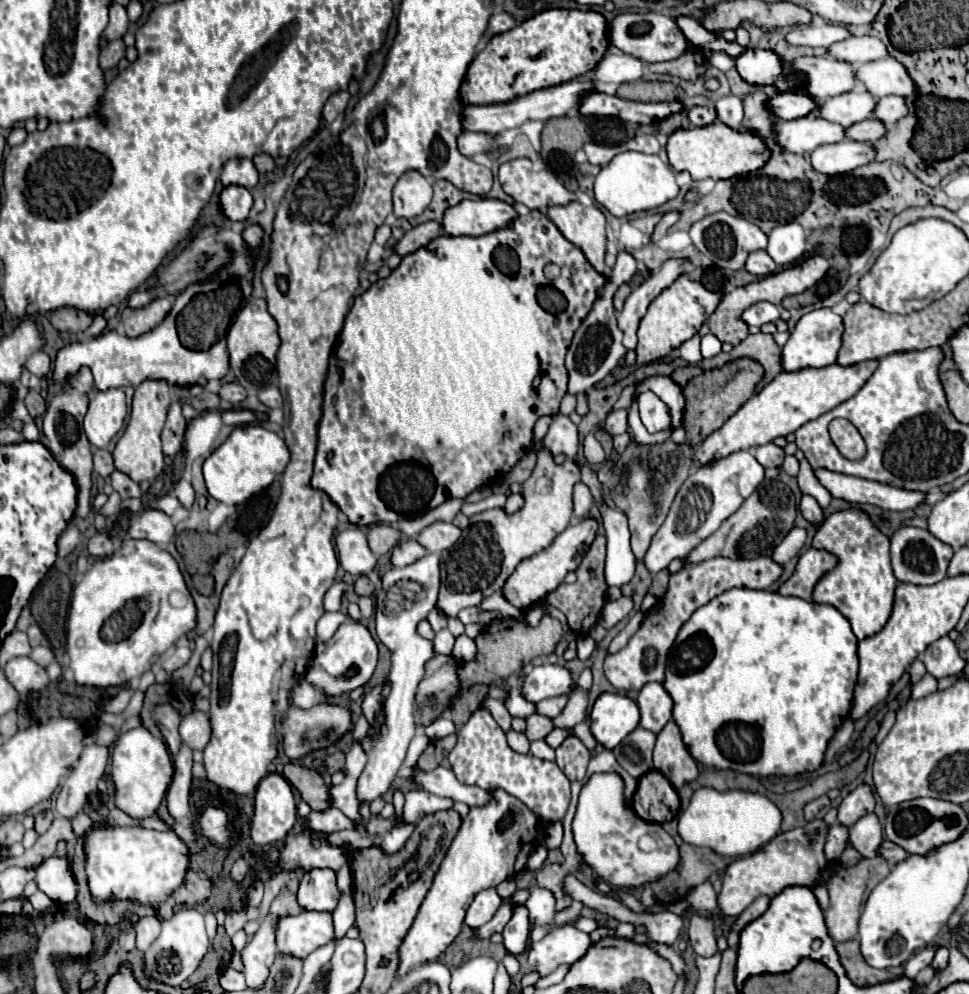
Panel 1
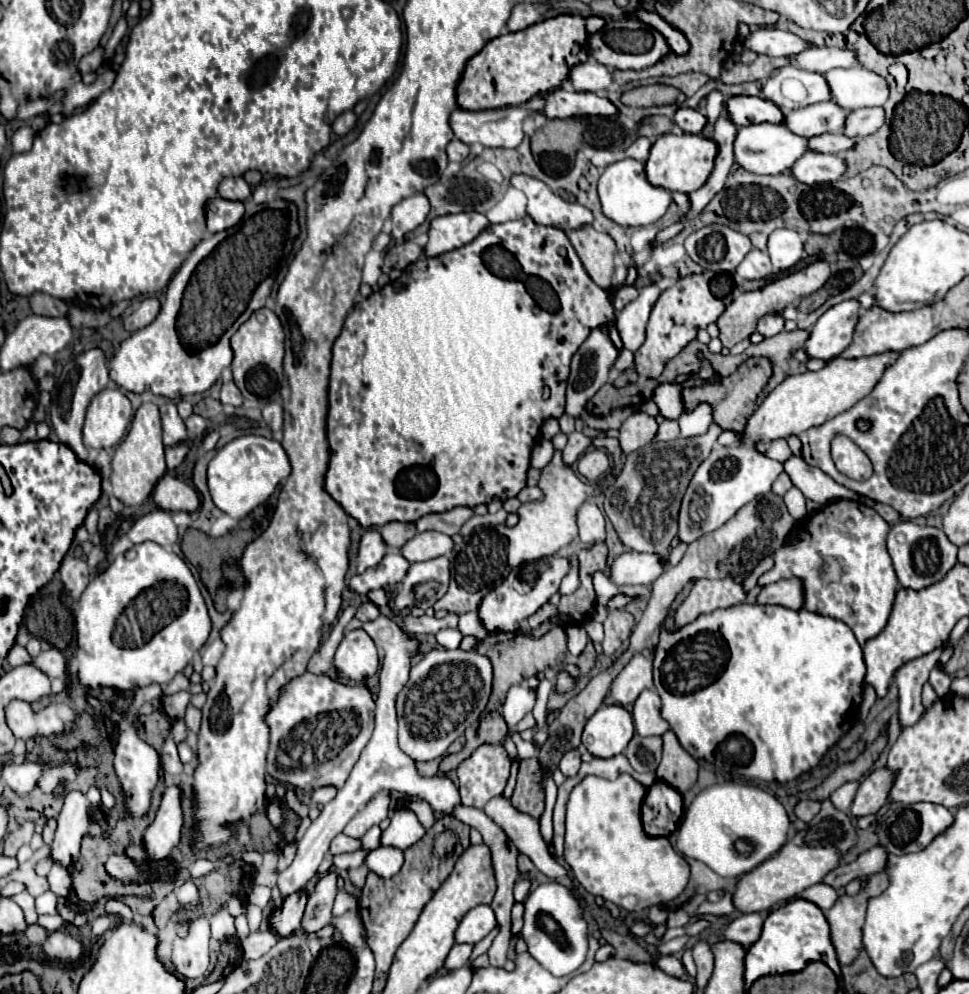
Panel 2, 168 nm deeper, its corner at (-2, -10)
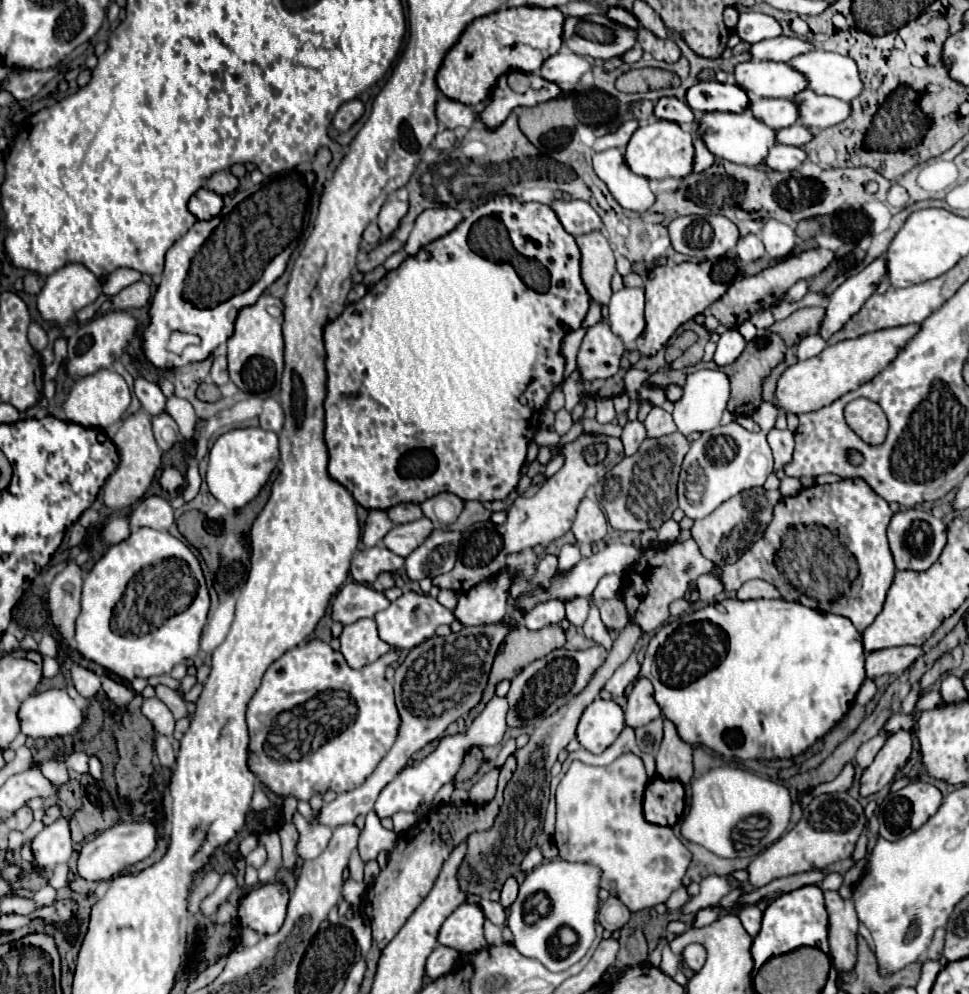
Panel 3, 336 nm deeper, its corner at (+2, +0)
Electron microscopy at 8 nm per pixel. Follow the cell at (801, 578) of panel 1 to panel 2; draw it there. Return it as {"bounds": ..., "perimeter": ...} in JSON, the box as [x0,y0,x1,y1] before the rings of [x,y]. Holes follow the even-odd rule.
{"bounds":[757,578,803,610],"perimeter":[[[789,578],[763,586],[757,596],[757,604],[779,604],[799,610],[803,606],[803,584],[797,578]]]}

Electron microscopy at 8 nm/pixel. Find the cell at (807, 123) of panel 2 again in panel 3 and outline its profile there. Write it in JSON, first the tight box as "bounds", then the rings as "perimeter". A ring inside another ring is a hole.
{"bounds":[749,98,799,128],"perimeter":[[[769,98],[769,100],[751,100],[749,112],[765,122],[771,128],[787,128],[799,120],[797,104],[793,104],[793,98]]]}

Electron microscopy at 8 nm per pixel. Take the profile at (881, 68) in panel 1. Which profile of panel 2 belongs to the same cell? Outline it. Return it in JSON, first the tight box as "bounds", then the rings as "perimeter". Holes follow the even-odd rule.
{"bounds":[823,66,889,110],"perimeter":[[[863,66],[833,68],[823,76],[829,84],[833,102],[843,110],[883,106],[889,98],[887,82]]]}

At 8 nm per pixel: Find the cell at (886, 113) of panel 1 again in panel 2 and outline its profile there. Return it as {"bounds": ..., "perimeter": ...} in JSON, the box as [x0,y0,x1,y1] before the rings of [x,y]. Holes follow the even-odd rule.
{"bounds":[843,108,885,138],"perimeter":[[[861,108],[861,110],[851,110],[845,118],[843,134],[849,138],[857,136],[869,136],[873,130],[881,128],[881,122],[885,120],[883,108]]]}

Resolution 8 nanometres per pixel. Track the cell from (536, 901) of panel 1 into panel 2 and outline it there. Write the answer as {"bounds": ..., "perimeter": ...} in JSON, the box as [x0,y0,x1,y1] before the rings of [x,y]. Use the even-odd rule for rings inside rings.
{"bounds":[521,880,589,976],"perimeter":[[[551,880],[531,890],[523,904],[525,904],[525,914],[523,914],[521,938],[527,944],[527,952],[553,976],[573,974],[585,962],[589,950],[589,942],[587,942],[589,924],[585,920],[581,902],[575,896],[573,888],[567,888]]]}

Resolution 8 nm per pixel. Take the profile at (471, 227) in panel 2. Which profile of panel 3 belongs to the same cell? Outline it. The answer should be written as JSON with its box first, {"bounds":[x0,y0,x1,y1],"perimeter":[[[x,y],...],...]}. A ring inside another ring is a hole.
{"bounds":[405,206,463,256],"perimeter":[[[449,206],[421,212],[419,218],[415,220],[415,228],[411,236],[405,242],[405,252],[409,256],[417,254],[425,244],[453,232],[453,228],[461,224],[461,220],[463,220],[463,214],[457,208],[449,208]]]}

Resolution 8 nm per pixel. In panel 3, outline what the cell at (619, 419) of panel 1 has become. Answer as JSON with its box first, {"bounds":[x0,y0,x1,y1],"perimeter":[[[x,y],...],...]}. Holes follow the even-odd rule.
{"bounds":[621,420,647,456],"perimeter":[[[633,420],[633,422],[627,422],[623,426],[623,434],[621,434],[621,442],[625,446],[625,456],[631,456],[637,452],[639,444],[645,440],[647,436],[647,430],[645,430],[645,424],[639,422],[639,420]]]}

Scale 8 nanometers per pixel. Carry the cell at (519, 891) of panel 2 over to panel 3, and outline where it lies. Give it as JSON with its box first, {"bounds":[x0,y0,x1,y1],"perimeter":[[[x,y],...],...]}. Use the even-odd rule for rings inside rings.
{"bounds":[520,846,543,872],"perimeter":[[[535,846],[527,852],[521,865],[520,870],[526,872],[528,869],[534,869],[540,865],[543,860],[540,846]]]}

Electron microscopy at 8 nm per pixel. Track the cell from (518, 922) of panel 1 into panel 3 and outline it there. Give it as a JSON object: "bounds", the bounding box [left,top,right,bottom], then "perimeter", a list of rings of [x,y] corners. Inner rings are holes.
{"bounds":[501,876,517,908],"perimeter":[[[511,876],[501,888],[501,904],[503,904],[503,908],[509,908],[515,898],[517,898],[517,880]]]}

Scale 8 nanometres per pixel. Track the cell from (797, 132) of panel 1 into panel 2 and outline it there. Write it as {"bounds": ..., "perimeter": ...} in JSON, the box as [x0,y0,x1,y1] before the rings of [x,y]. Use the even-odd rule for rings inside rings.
{"bounds":[733,122,807,174],"perimeter":[[[763,122],[763,124],[745,126],[739,128],[735,134],[735,142],[733,142],[735,162],[753,174],[781,174],[787,172],[803,152],[807,152],[805,142],[807,142],[805,138],[797,134],[789,134],[789,130],[785,130],[785,126],[781,124]]]}

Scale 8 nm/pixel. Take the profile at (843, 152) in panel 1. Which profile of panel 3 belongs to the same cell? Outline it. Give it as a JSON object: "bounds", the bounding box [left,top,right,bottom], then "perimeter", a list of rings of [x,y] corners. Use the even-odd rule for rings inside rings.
{"bounds":[765,144,807,172],"perimeter":[[[775,144],[769,150],[765,164],[777,172],[793,172],[807,160],[807,152],[803,148],[793,148],[787,144]]]}

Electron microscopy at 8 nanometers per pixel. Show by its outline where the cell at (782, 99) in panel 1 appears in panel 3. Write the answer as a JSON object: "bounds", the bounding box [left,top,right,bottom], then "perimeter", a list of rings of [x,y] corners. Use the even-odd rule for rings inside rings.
{"bounds":[687,82,751,112],"perimeter":[[[699,82],[687,90],[687,104],[693,112],[745,112],[751,104],[741,86],[721,82]]]}

